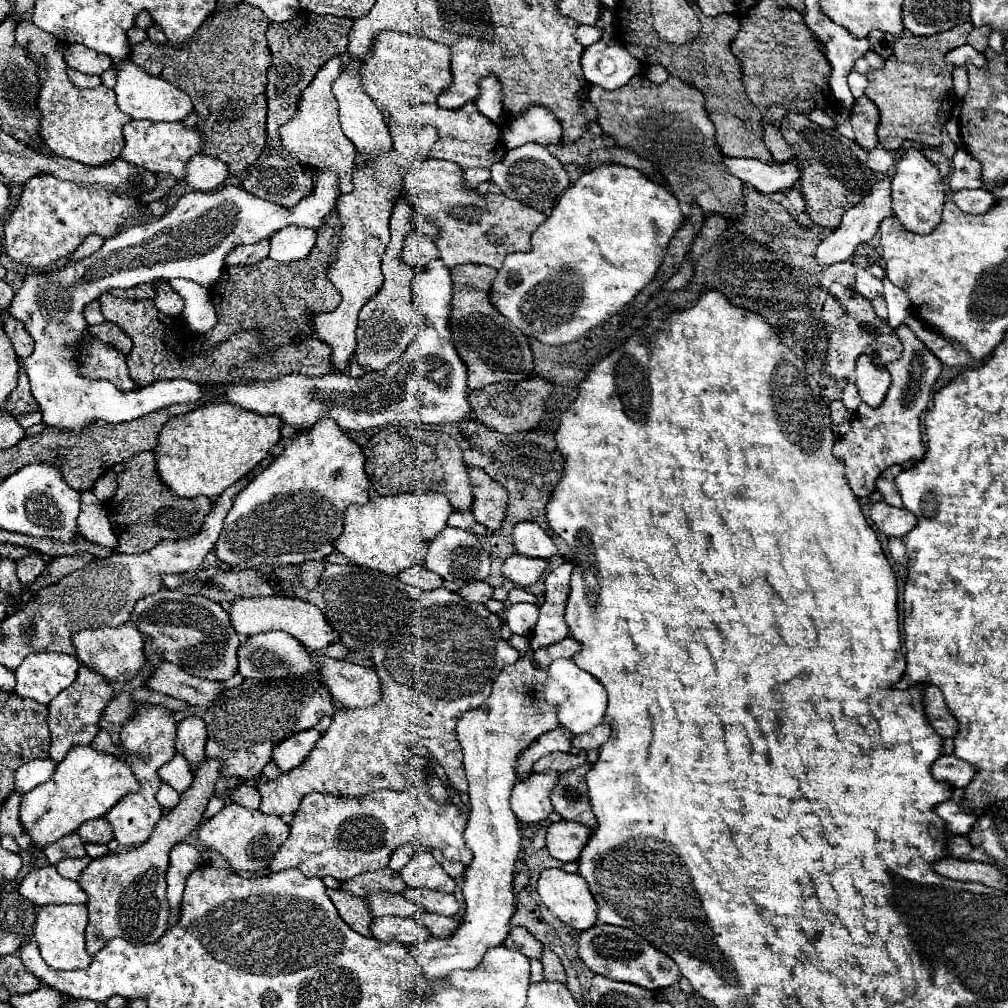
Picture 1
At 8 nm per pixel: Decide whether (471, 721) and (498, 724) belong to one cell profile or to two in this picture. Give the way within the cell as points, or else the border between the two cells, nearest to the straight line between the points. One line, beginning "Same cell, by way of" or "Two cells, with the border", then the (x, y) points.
Same cell, by way of (484, 723)

